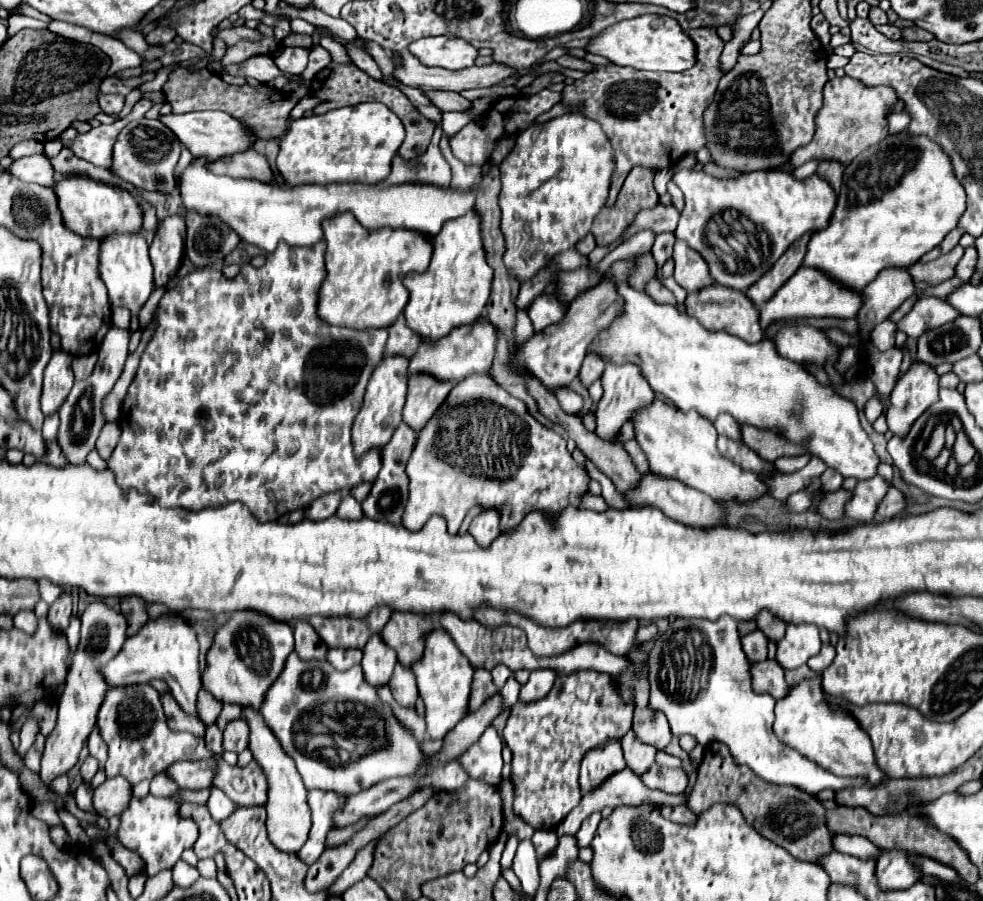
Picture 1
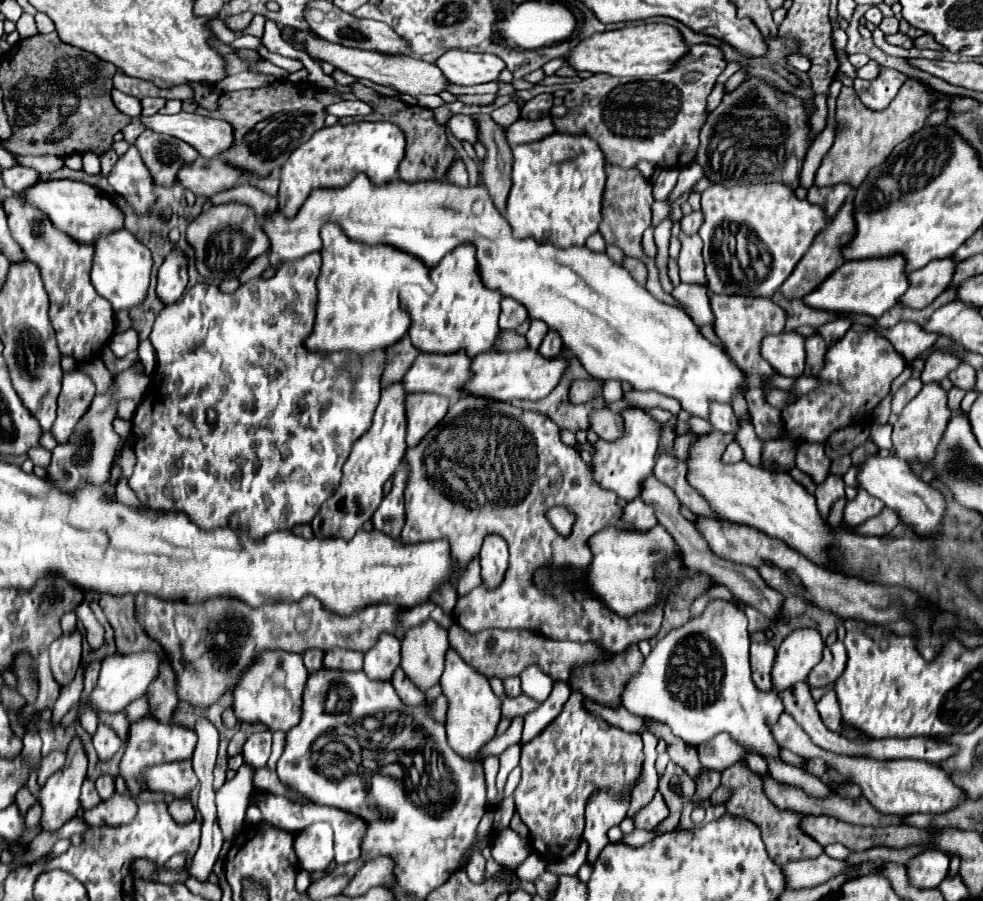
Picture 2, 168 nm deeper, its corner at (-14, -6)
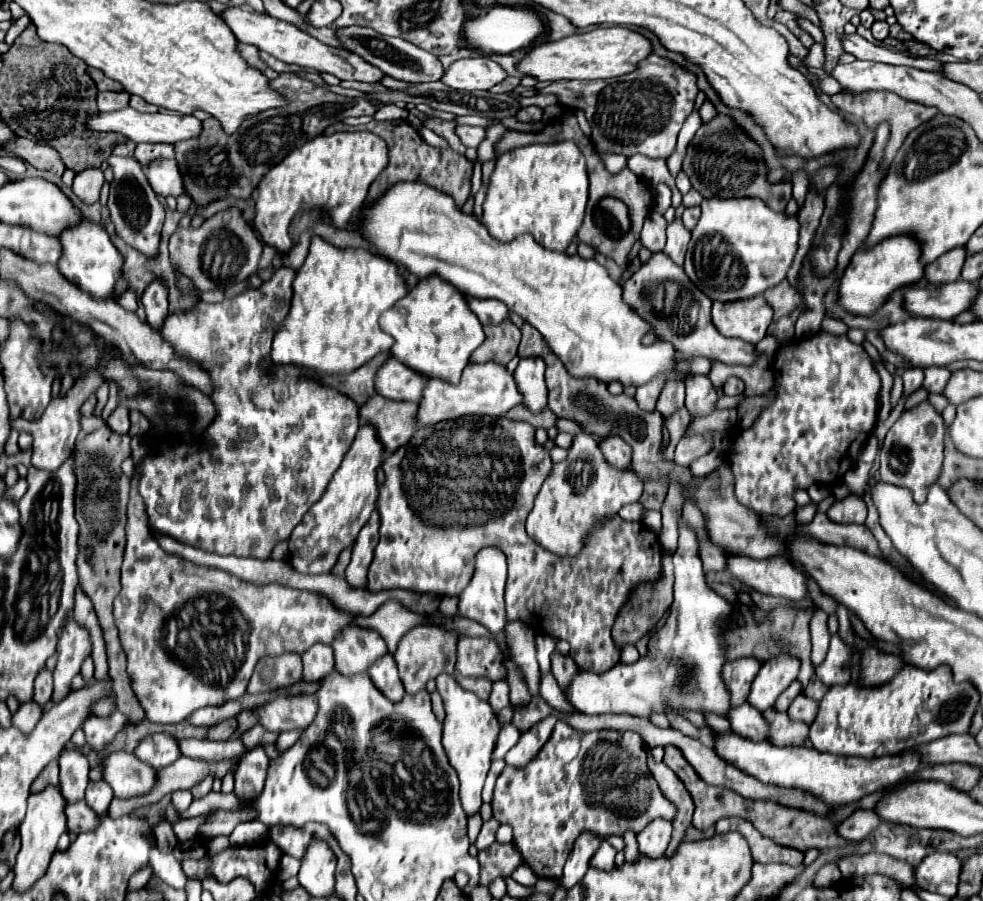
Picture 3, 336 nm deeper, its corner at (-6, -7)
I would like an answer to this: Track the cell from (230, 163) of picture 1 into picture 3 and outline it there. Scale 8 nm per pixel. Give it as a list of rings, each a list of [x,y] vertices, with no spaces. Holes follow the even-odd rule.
[[[164,158],[154,160],[148,166],[146,176],[148,176],[148,182],[150,182],[152,190],[156,194],[162,194],[164,198],[166,196],[178,198],[178,196],[186,194],[182,172],[178,170],[178,162],[176,160],[164,160]]]

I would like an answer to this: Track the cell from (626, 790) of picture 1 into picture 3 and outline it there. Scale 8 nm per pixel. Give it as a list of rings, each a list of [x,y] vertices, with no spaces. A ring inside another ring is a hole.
[[[654,818],[652,822],[648,822],[648,826],[644,830],[640,830],[636,834],[638,844],[640,844],[640,852],[650,858],[664,856],[666,846],[670,842],[670,834],[672,834],[672,824],[668,820]]]

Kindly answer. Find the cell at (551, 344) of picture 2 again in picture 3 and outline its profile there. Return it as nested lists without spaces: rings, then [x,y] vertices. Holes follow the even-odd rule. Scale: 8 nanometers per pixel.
[[[540,356],[522,358],[514,378],[518,382],[518,388],[522,388],[524,404],[532,412],[540,412],[546,406],[546,384],[544,384],[544,360]]]

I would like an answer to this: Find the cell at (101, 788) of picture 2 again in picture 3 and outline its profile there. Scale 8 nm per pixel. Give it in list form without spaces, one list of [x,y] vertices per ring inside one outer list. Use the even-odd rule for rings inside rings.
[[[104,780],[90,782],[88,788],[86,788],[86,802],[88,802],[88,806],[90,806],[96,814],[100,814],[100,816],[106,814],[108,804],[110,804],[112,798],[114,798],[114,792],[110,790],[110,786],[108,786]]]

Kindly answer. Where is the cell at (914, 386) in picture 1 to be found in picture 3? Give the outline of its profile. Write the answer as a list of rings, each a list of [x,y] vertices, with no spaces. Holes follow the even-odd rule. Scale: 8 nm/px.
[[[924,400],[918,406],[904,410],[904,414],[888,430],[880,456],[880,480],[910,488],[914,500],[922,504],[926,500],[926,488],[932,482],[936,482],[940,474],[940,466],[944,460],[942,452],[944,452],[944,420],[932,408],[932,404]]]

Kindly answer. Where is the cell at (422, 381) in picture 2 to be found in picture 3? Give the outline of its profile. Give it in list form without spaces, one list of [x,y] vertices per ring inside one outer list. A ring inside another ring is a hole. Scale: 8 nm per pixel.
[[[390,358],[376,374],[376,392],[398,402],[420,402],[426,384],[426,376],[410,370],[408,366],[402,366],[402,362],[396,358]]]

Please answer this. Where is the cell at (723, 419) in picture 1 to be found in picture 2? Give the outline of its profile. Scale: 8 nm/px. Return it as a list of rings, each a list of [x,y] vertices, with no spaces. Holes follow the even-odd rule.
[[[714,403],[710,405],[710,417],[708,423],[722,431],[722,433],[730,433],[730,431],[738,431],[738,419],[732,411],[730,405],[722,405],[722,403]]]

